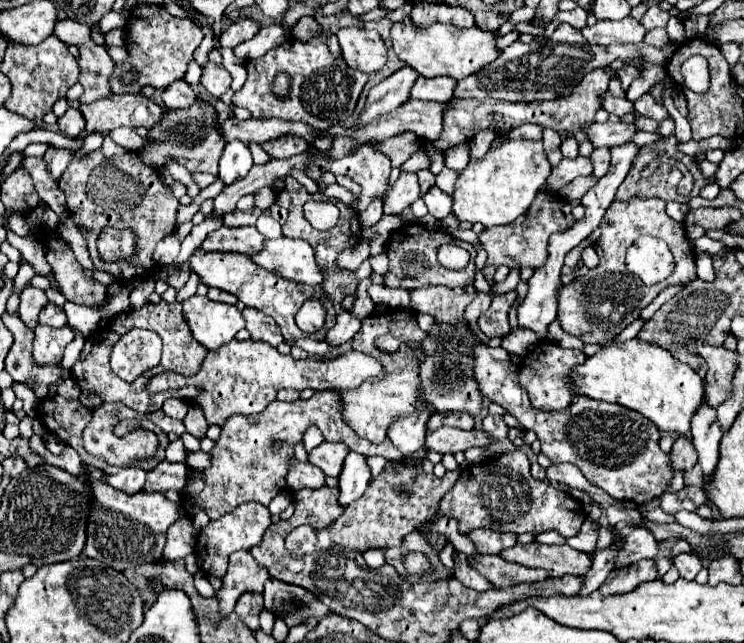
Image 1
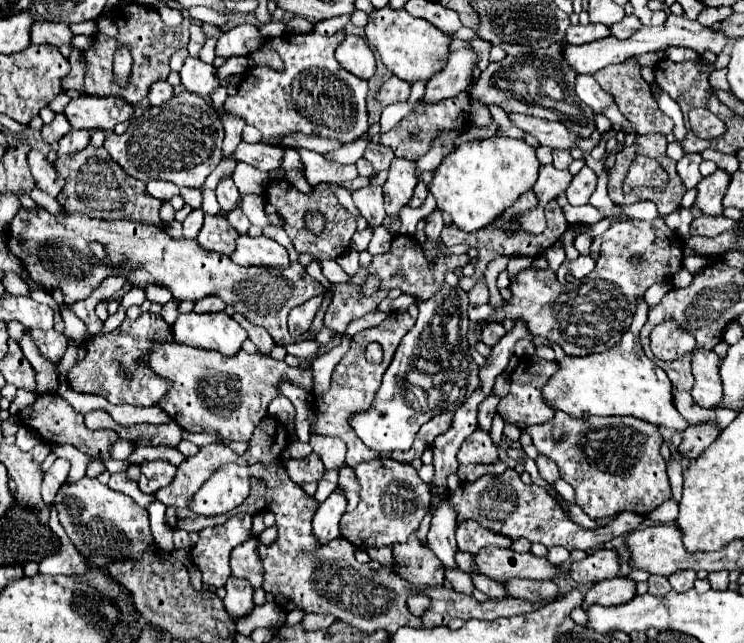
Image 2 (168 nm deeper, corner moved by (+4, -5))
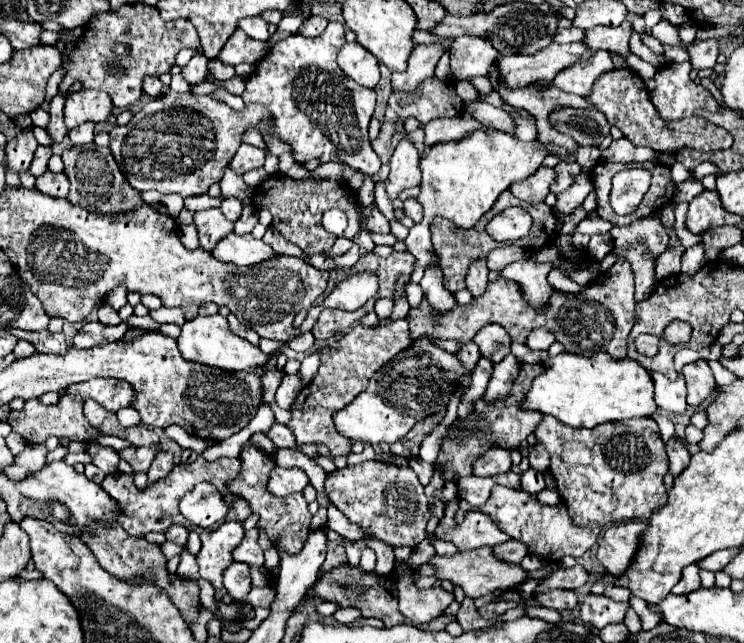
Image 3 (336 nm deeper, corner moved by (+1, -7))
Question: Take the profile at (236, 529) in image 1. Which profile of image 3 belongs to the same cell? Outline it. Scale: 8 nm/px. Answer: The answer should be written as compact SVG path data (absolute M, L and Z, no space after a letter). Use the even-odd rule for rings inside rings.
M224 522L214 532L204 532L202 536L202 550L198 552L196 560L200 566L200 576L206 578L214 590L216 600L222 600L226 588L222 584L222 574L228 564L232 564L232 552L244 538L242 522Z

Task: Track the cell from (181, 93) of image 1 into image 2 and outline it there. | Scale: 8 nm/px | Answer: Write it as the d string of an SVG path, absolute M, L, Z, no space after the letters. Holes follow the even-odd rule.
M153 82L149 88L149 102L153 106L161 106L171 96L173 96L173 88L169 82Z

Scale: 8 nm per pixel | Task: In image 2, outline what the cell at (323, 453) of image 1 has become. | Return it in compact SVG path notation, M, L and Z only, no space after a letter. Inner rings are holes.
M309 454L307 458L285 462L285 472L295 484L303 486L307 482L317 482L323 476L325 468L323 468L323 462L317 454Z

